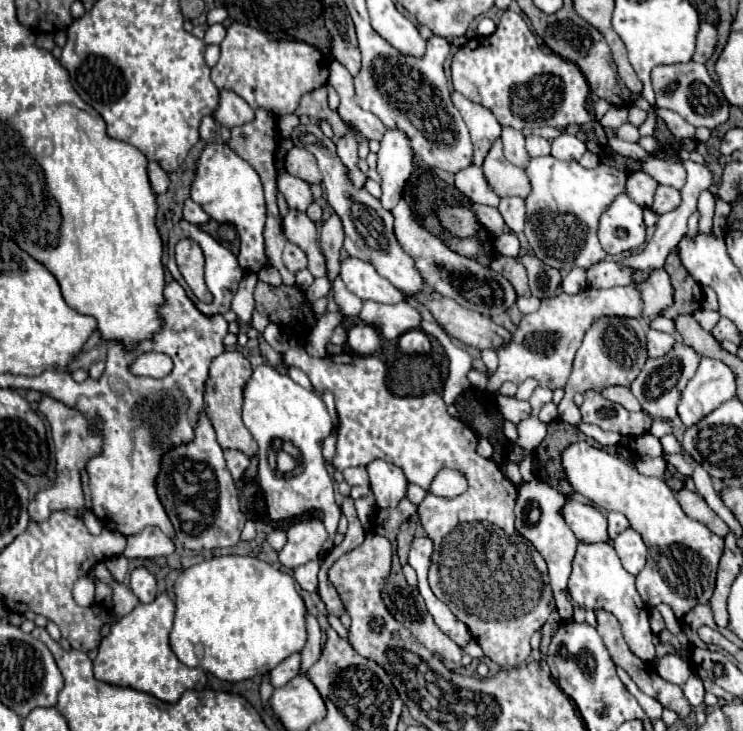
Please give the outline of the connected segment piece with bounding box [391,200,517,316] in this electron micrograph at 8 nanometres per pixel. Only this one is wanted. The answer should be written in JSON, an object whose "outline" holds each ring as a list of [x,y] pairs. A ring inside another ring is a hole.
{"outline":[[[401,200],[391,214],[395,216],[395,236],[403,250],[415,260],[417,270],[423,274],[423,280],[427,286],[431,286],[435,292],[441,296],[453,298],[457,304],[461,304],[467,310],[479,312],[483,316],[499,316],[509,310],[509,306],[517,300],[517,294],[513,286],[497,272],[493,272],[487,266],[481,266],[477,260],[463,258],[455,252],[451,252],[439,238],[429,234],[425,228],[421,228],[413,214],[411,208],[405,200]]]}

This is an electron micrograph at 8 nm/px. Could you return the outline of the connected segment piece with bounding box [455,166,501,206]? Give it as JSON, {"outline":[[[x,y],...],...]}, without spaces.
{"outline":[[[469,166],[455,174],[455,186],[459,192],[469,196],[473,202],[497,206],[501,198],[489,188],[489,182],[485,180],[485,174],[477,166]]]}

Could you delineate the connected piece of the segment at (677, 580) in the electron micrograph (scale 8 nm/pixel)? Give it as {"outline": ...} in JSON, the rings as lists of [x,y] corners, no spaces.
{"outline":[[[587,442],[571,444],[563,452],[563,468],[571,486],[579,494],[603,510],[625,514],[631,528],[643,536],[649,556],[647,566],[637,574],[637,590],[647,606],[659,606],[661,602],[669,604],[681,620],[685,612],[711,600],[725,542],[705,524],[683,512],[675,492],[663,478],[643,476],[631,464],[607,454],[605,450],[593,448]]]}

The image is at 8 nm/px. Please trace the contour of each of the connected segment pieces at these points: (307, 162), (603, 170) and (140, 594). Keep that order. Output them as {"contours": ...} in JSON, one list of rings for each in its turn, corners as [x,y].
{"contours":[[[[293,146],[285,156],[285,170],[309,184],[321,182],[321,172],[317,168],[317,160],[313,160],[313,154],[305,148]]],[[[539,156],[531,158],[527,174],[533,192],[525,198],[529,216],[525,236],[535,256],[557,270],[589,268],[605,260],[607,252],[597,240],[597,224],[601,220],[601,212],[605,212],[605,208],[609,208],[619,194],[625,194],[625,184],[629,178],[627,172],[605,164],[589,170],[575,160],[565,162],[553,156]]],[[[137,566],[131,572],[131,592],[141,602],[153,602],[157,596],[157,578],[147,566]]]]}

